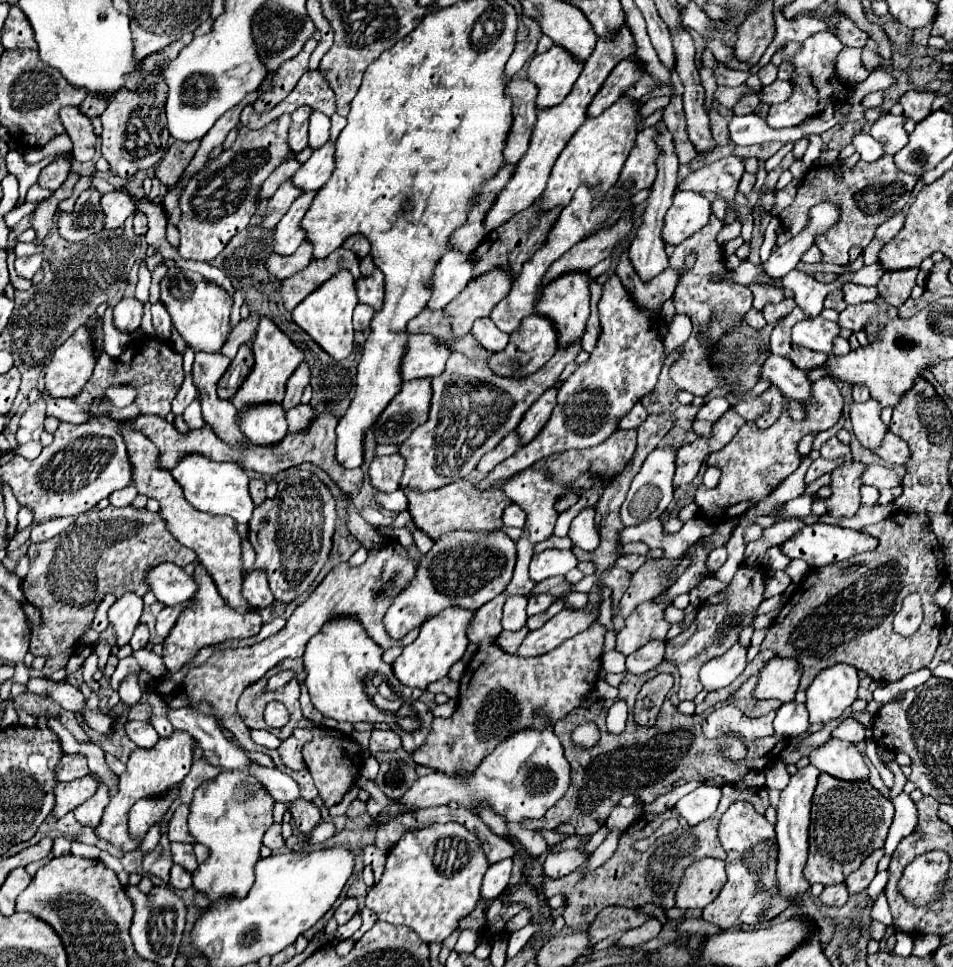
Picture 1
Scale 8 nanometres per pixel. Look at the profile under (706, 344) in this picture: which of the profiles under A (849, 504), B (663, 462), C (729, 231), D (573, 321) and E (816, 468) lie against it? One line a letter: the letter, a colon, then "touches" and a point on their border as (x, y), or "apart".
A: apart
B: apart
C: touches (717, 236)
D: apart
E: apart

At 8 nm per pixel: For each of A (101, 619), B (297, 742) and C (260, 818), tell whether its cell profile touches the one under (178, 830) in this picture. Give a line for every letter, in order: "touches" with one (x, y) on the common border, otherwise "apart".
A: apart
B: apart
C: touches (188, 826)

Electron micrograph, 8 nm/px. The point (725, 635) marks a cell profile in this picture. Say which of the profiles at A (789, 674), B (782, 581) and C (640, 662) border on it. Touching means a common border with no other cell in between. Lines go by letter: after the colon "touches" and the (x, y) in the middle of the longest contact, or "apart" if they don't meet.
A: apart
B: touches (764, 584)
C: touches (664, 652)

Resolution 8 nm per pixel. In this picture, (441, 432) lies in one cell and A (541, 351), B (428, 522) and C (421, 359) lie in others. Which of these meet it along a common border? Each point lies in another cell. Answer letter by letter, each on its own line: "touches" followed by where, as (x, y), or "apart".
A: touches (525, 375)
B: touches (435, 489)
C: touches (443, 366)

